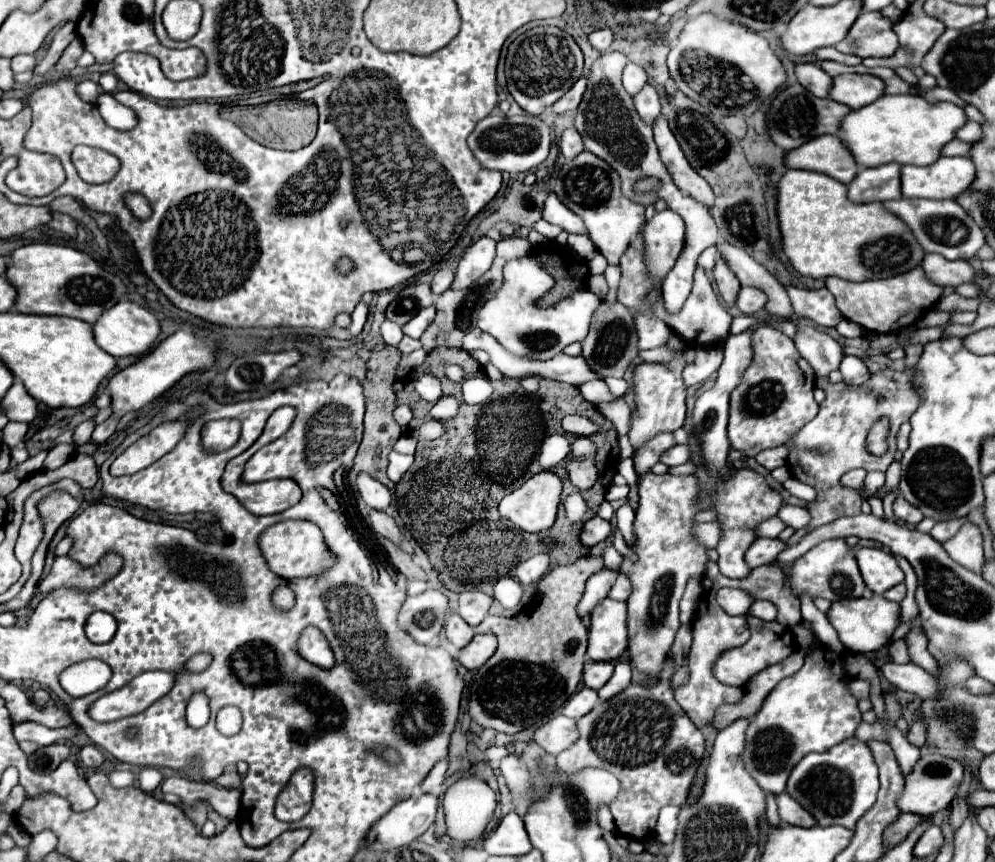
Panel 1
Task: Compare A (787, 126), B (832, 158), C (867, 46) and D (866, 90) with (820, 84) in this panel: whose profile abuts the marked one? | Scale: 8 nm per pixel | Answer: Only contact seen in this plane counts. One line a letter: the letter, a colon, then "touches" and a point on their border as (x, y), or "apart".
A: touches (810, 91)
B: apart
C: apart
D: touches (830, 87)

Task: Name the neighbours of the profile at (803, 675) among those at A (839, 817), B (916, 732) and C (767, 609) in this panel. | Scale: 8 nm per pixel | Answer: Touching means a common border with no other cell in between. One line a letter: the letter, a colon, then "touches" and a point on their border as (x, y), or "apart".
A: touches (809, 754)
B: apart
C: apart

